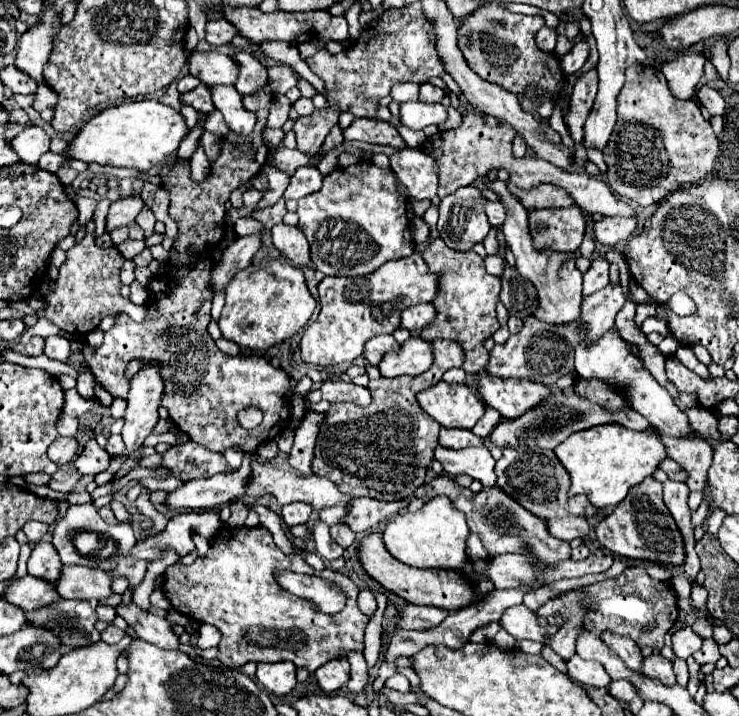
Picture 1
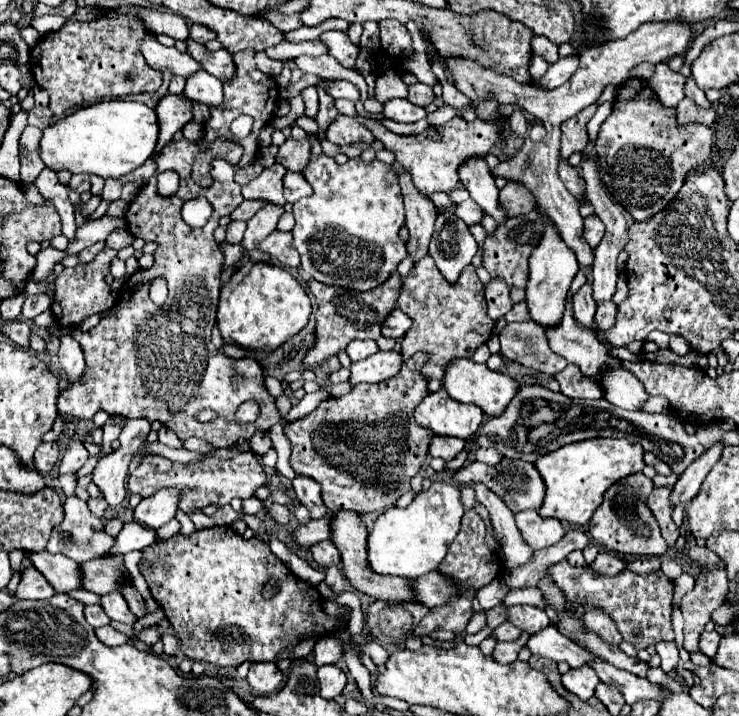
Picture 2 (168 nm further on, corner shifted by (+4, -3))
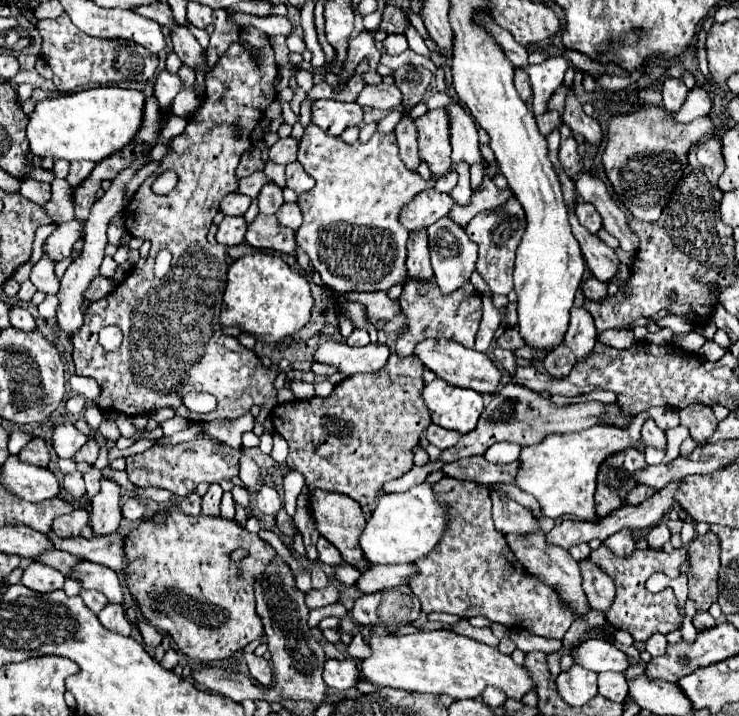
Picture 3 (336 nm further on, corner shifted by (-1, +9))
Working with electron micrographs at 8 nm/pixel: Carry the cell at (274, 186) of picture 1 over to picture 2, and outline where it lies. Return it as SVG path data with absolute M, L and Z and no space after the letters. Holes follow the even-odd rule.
M245 200L243 204L239 204L233 212L231 212L231 220L249 220L255 212L257 212L257 208L261 206L261 202L257 202L257 200Z

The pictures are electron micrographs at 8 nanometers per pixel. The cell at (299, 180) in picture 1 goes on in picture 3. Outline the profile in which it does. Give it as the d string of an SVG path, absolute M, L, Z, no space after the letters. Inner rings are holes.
M292 162L286 166L286 186L292 188L296 194L302 194L314 188L314 178L304 172L300 162Z

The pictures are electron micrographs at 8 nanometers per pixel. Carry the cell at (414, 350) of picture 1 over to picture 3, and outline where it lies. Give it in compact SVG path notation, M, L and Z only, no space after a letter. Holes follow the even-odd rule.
M326 342L316 350L316 360L336 366L346 376L352 374L374 374L390 356L386 344L368 344L362 348L350 348L346 342Z

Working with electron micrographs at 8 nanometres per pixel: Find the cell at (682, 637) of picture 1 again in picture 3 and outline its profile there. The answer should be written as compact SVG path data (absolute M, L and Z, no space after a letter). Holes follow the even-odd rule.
M654 634L652 638L648 638L646 644L648 644L646 650L648 650L652 656L662 656L662 652L666 652L666 648L668 648L668 640L666 640L664 634Z

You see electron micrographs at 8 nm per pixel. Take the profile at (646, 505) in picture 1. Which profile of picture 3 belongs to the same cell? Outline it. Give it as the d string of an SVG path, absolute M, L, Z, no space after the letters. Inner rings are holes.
M628 448L626 452L618 452L606 458L598 472L598 486L596 486L596 512L598 518L608 516L614 508L622 508L628 492L636 488L634 474L638 468L646 468L644 452L636 448Z

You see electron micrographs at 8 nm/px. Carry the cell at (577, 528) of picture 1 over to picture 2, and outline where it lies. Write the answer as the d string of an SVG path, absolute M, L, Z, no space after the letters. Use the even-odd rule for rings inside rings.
M525 510L515 514L515 524L523 536L523 540L533 548L541 550L557 540L561 540L561 534L565 534L565 528L559 520L541 520L535 510Z

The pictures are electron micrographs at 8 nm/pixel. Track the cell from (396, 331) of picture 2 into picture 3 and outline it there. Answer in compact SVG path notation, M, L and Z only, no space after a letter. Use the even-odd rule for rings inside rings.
M350 292L348 300L364 304L372 324L378 324L380 320L392 322L398 314L402 314L398 300L392 300L388 292Z

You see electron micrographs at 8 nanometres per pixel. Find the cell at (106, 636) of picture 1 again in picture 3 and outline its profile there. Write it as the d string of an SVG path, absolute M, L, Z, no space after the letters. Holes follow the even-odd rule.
M108 604L100 614L98 614L98 620L104 628L116 632L116 634L122 634L122 636L130 636L134 626L130 624L130 620L126 618L126 612L120 604Z

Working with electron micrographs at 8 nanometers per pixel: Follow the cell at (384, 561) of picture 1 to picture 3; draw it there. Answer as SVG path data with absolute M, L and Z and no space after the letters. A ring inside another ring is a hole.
M314 490L312 498L310 498L310 508L312 508L312 514L316 518L316 528L318 528L320 536L330 540L340 550L344 562L352 564L360 572L370 568L370 564L366 564L366 556L362 556L362 548L358 544L358 536L362 534L362 528L366 524L362 506L356 500L350 500L350 496L324 492L324 490Z

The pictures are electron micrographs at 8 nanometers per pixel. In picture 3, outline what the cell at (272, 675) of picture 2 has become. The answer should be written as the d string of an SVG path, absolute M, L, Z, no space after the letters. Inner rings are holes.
M244 654L248 668L250 668L250 678L254 678L258 684L262 686L270 686L272 684L272 668L270 664L256 654Z

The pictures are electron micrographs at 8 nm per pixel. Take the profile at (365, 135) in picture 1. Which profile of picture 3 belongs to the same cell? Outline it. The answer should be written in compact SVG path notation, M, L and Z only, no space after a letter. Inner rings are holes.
M318 100L312 108L312 122L330 136L340 136L346 128L358 126L362 118L364 112L356 102L346 104L336 100Z

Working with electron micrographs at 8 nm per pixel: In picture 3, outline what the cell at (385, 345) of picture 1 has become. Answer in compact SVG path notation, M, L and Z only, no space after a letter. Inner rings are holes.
M356 328L348 338L348 346L366 346L366 344L370 344L370 334L366 330Z

